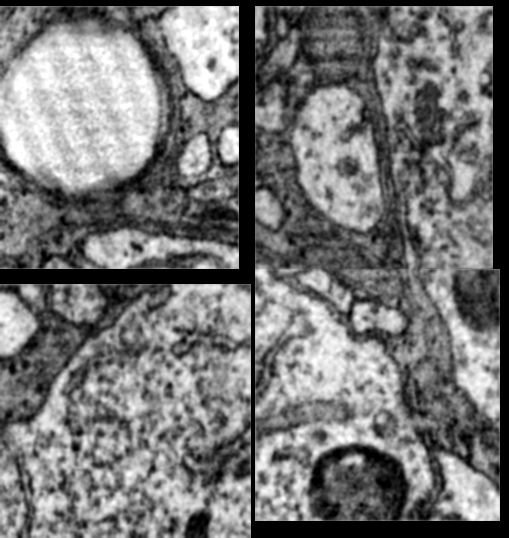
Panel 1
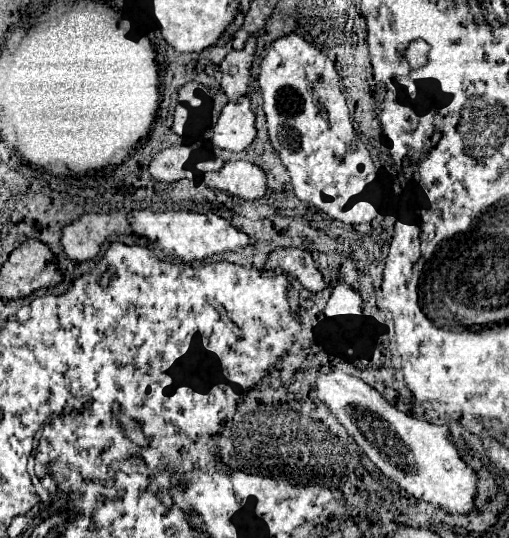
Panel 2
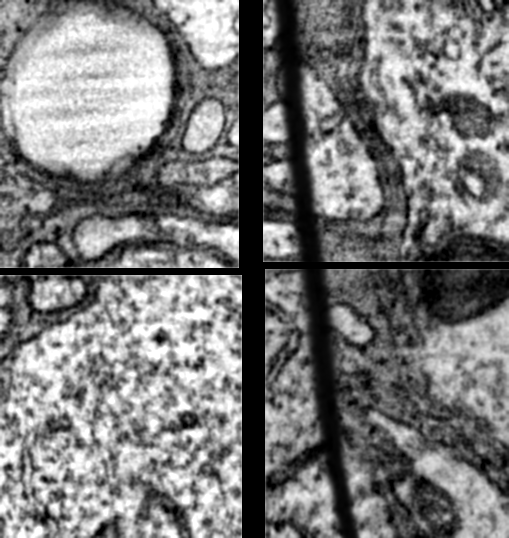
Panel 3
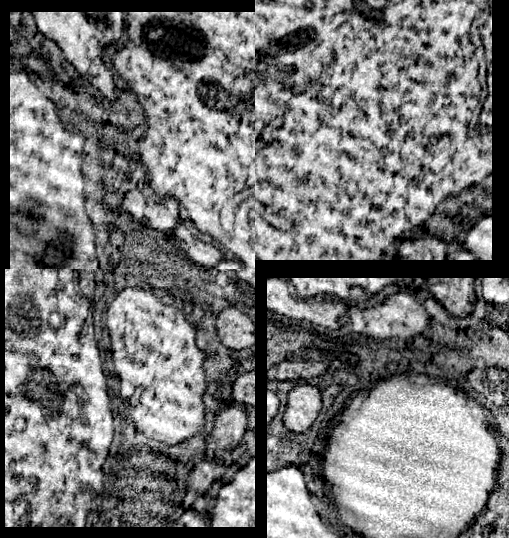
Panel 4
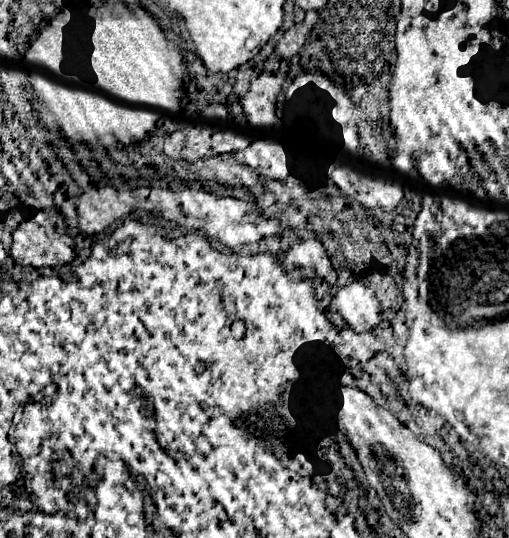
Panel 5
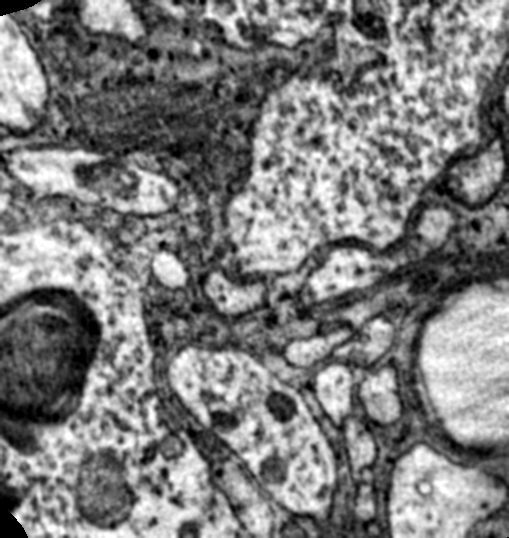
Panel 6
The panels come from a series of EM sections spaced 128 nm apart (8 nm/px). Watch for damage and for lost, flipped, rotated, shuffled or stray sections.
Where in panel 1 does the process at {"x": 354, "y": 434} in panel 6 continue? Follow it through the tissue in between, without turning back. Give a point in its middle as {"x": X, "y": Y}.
{"x": 268, "y": 111}

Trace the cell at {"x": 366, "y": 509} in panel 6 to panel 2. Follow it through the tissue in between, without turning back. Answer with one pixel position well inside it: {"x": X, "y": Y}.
{"x": 263, "y": 7}

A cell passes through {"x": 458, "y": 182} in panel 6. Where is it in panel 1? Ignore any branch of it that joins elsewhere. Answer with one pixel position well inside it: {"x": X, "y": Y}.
{"x": 85, "y": 305}

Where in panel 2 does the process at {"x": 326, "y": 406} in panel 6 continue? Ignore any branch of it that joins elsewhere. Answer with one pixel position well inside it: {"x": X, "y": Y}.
{"x": 235, "y": 132}

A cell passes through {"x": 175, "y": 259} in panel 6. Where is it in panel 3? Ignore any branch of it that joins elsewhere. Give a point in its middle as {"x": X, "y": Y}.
{"x": 341, "y": 319}

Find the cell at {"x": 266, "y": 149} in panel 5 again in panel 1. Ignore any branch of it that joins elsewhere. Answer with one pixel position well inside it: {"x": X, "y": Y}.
{"x": 264, "y": 204}

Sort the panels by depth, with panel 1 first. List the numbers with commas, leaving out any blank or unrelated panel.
1, 4, 3, 5, 2, 6

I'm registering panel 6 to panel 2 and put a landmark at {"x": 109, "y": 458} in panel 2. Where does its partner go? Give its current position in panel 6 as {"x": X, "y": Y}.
{"x": 314, "y": 38}

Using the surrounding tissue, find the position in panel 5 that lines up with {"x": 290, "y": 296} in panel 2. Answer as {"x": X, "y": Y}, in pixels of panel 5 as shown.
{"x": 292, "y": 283}

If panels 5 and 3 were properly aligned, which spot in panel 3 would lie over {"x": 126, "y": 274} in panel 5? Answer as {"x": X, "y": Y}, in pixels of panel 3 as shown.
{"x": 126, "y": 302}

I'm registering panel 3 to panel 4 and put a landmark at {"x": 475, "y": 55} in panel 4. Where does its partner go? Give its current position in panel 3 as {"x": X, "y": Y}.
{"x": 38, "y": 501}

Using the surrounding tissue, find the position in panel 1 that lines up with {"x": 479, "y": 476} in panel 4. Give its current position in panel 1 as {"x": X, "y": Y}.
{"x": 7, "y": 98}

